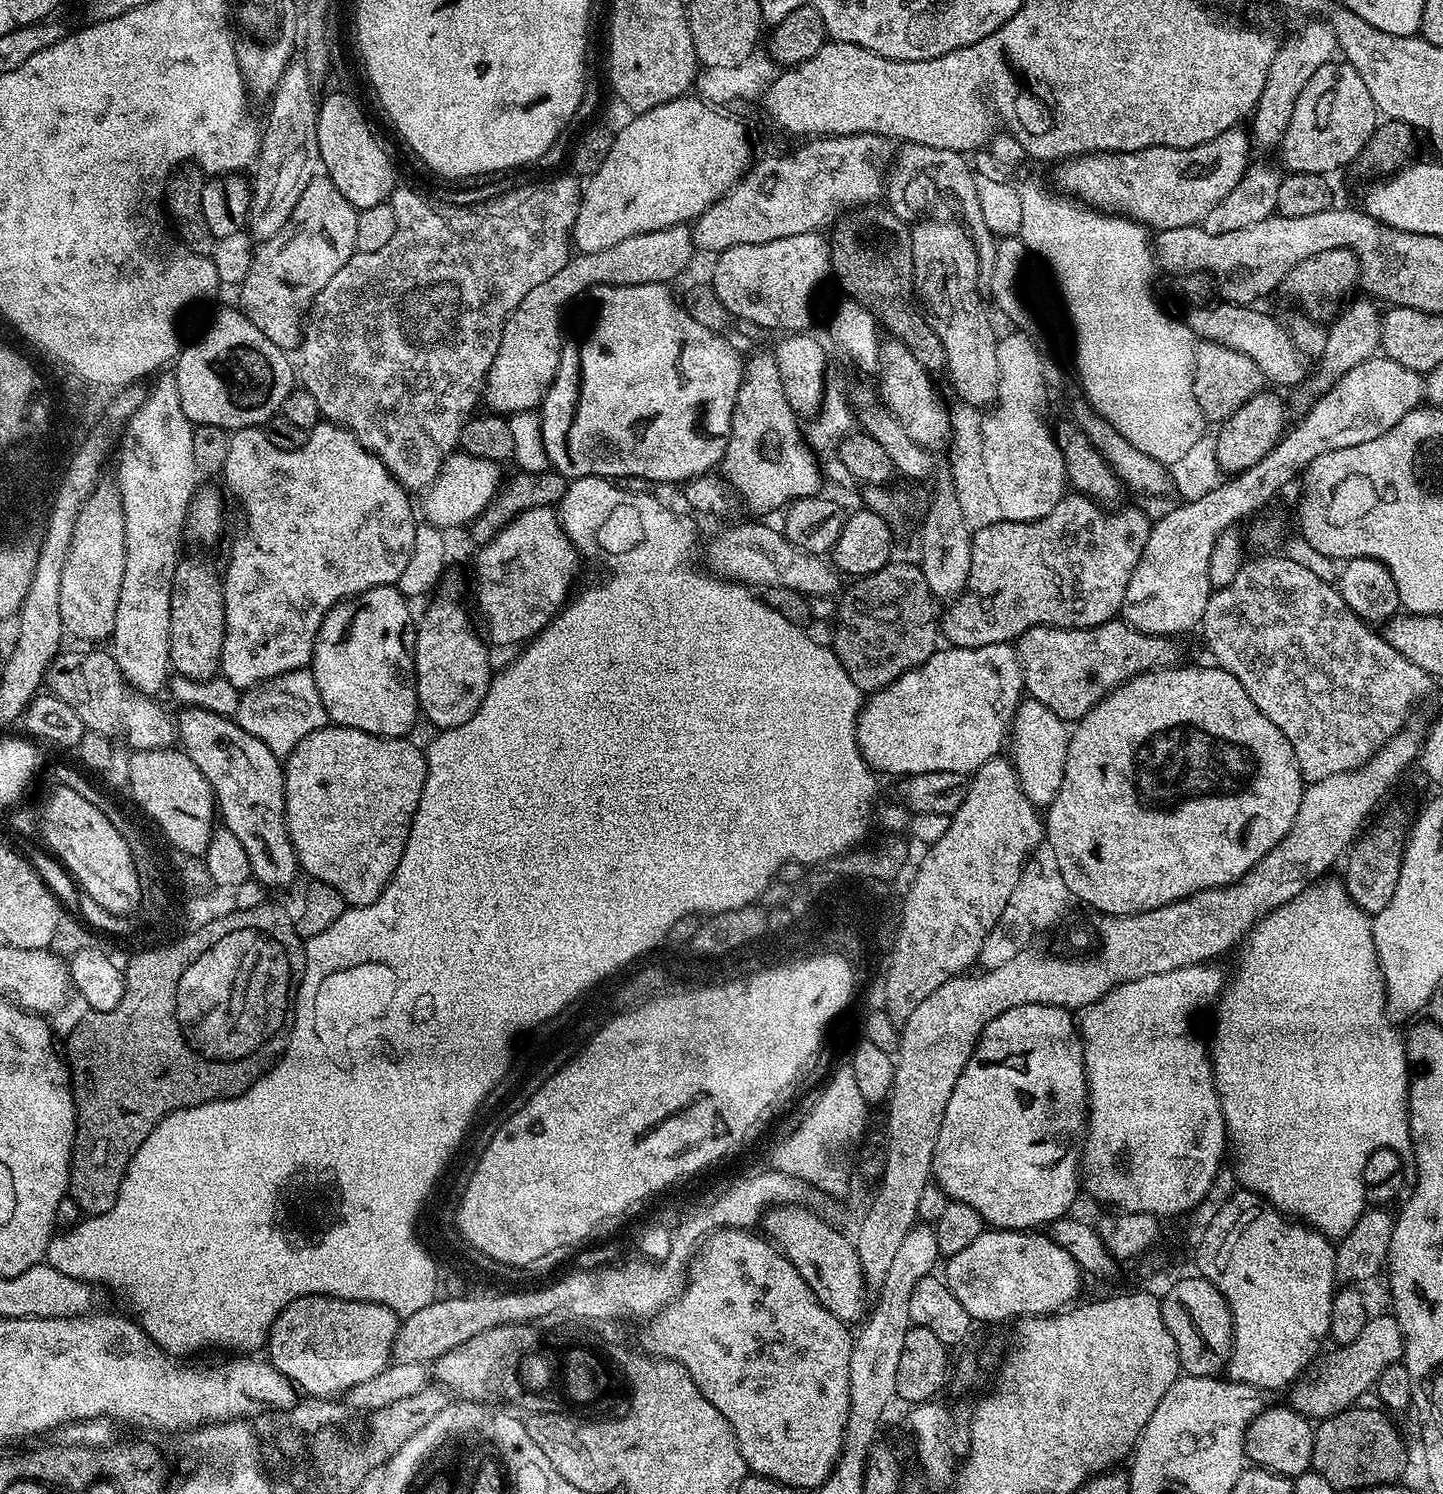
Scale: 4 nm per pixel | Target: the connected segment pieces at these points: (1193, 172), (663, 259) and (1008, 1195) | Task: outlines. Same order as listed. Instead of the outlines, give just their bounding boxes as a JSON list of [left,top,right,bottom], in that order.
[[1055,128,1250,232],[483,224,694,414],[932,1004,1088,1230]]

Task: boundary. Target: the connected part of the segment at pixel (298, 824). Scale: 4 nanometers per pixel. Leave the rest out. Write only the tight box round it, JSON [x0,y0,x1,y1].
[283,726,428,908]

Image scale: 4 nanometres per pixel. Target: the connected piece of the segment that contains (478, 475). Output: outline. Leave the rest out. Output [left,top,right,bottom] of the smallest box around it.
[420,452,501,530]

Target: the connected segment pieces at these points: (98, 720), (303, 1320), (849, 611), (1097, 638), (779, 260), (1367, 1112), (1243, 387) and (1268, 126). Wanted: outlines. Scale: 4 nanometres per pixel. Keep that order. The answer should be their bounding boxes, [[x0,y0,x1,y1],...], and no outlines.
[[46,651,178,751],[266,1296,401,1397],[830,561,940,694],[1014,618,1180,722],[712,232,831,334],[1210,879,1412,1238],[1194,340,1265,425],[1250,20,1337,148]]

